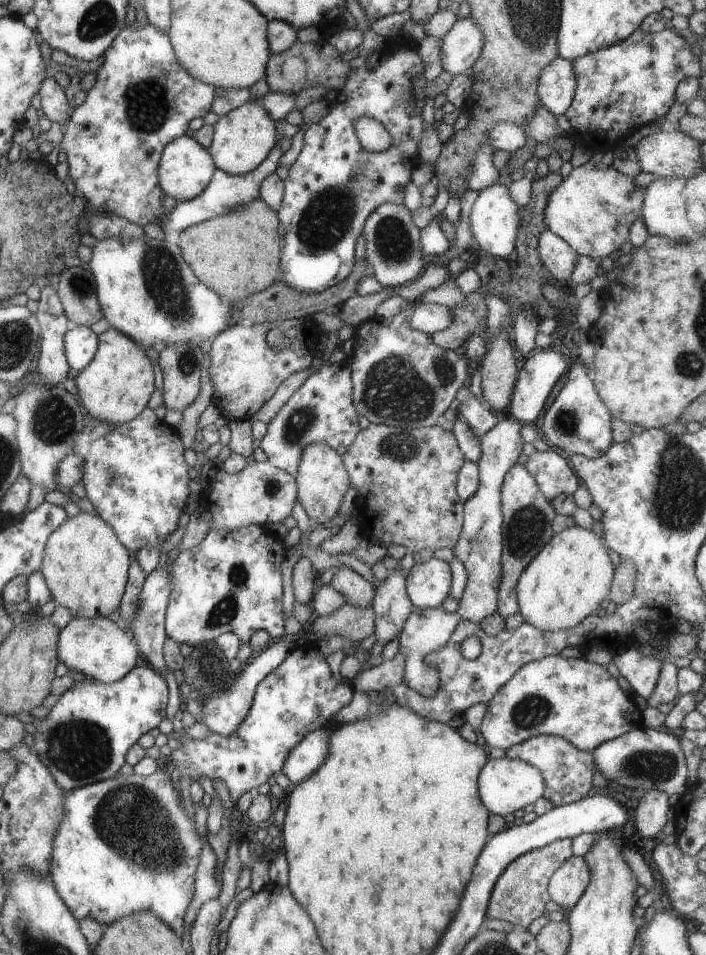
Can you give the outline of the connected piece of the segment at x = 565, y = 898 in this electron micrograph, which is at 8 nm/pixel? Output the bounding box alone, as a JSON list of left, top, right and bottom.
[546,854,589,910]

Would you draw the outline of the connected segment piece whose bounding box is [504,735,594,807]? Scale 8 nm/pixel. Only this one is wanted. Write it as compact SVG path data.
M537 735L529 737L520 743L511 745L504 752L510 759L525 761L534 766L543 777L543 798L551 802L553 807L566 805L585 797L591 786L591 776L594 773L591 751L577 750L570 742L557 735Z

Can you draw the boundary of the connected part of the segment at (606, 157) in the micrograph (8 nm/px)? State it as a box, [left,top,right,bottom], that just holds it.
[544,152,645,259]

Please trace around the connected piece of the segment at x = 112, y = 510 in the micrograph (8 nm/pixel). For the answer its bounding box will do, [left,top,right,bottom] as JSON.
[72,406,189,554]

